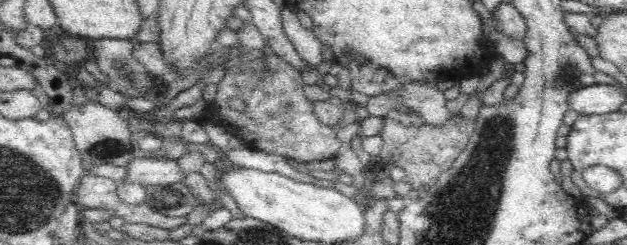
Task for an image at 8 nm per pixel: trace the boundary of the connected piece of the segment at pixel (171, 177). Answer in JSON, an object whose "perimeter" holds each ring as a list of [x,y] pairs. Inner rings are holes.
{"perimeter":[[[135,157],[126,165],[126,177],[118,184],[138,184],[144,188],[152,185],[171,185],[184,179],[176,160],[152,157]]]}

